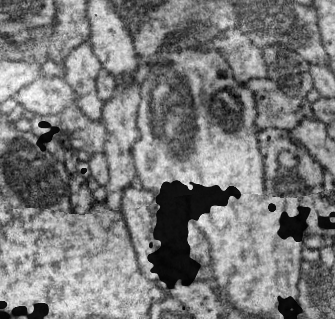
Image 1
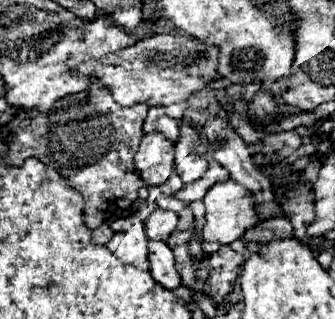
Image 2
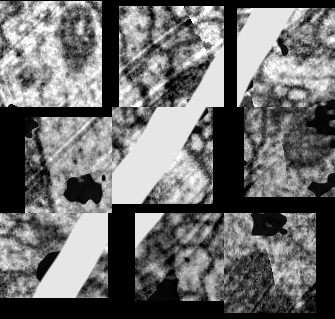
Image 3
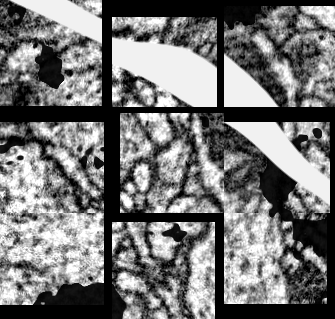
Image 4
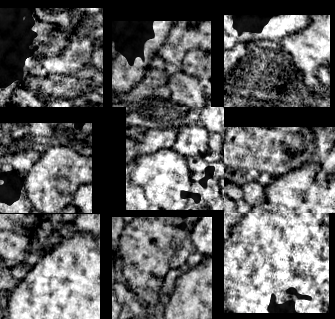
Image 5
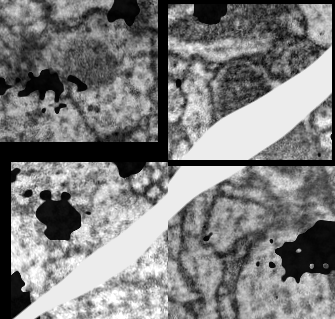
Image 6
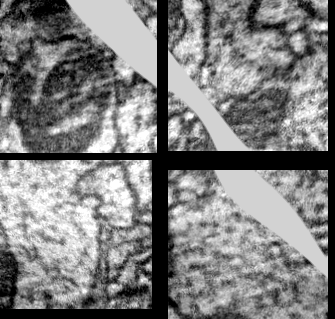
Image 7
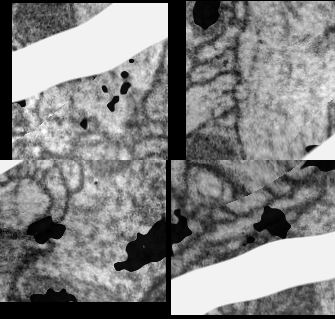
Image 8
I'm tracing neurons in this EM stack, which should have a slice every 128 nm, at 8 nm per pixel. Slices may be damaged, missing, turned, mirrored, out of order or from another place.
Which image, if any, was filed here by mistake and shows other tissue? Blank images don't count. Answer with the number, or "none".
none

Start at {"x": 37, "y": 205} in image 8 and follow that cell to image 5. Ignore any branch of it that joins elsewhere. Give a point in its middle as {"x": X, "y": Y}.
{"x": 165, "y": 176}

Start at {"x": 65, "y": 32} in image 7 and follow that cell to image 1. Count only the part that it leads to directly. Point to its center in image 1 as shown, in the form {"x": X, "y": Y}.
{"x": 246, "y": 61}

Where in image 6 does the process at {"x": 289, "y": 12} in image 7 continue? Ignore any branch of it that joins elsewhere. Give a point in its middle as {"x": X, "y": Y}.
{"x": 22, "y": 10}

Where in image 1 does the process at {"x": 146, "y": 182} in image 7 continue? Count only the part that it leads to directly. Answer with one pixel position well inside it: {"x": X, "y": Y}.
{"x": 120, "y": 116}

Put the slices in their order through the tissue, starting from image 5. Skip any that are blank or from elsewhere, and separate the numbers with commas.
5, 2, 6, 4, 7, 1, 3, 8

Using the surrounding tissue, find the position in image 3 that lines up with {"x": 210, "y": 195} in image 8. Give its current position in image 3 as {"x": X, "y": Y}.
{"x": 177, "y": 41}

